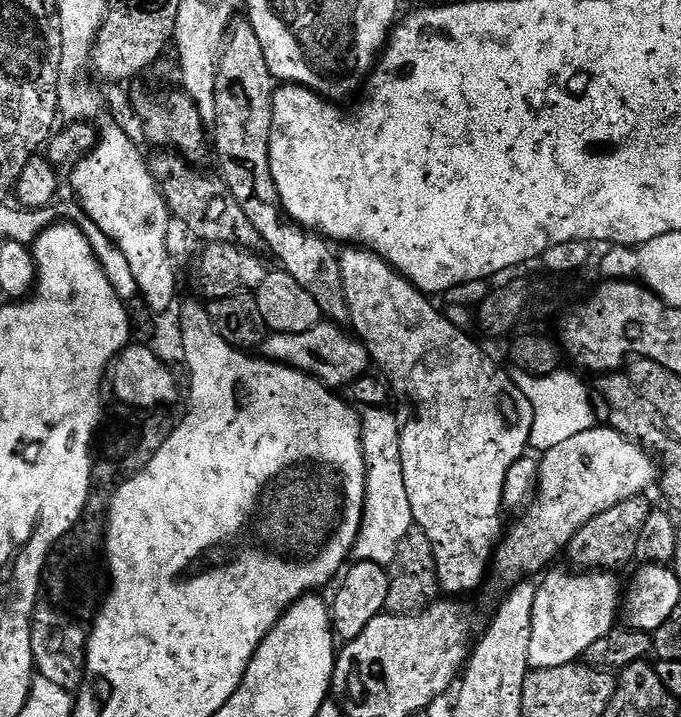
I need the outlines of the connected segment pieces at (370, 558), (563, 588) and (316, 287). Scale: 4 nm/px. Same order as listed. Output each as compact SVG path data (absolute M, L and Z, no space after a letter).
M365 407L360 412L362 450L368 467L364 521L356 539L354 556L375 564L389 565L398 554L402 538L414 527L410 498L406 498L406 478L402 478L402 450L400 449L401 421L392 417L391 407Z
M612 570L571 571L549 571L543 577L544 582L539 583L534 602L534 622L530 634L530 658L528 659L533 669L577 663L584 652L590 650L590 646L594 646L598 638L602 638L602 634L610 634L610 630L617 627L618 613L622 608L622 580L620 584L619 578L616 577L619 575Z
M234 163L236 177L230 188L235 200L246 213L246 218L258 230L261 241L278 258L283 271L290 273L298 286L318 303L323 317L331 323L344 324L349 321L349 304L346 302L345 286L342 285L342 272L339 255L330 248L329 241L319 233L301 228L295 221L288 219L281 206L281 196L274 186L274 178L267 164Z

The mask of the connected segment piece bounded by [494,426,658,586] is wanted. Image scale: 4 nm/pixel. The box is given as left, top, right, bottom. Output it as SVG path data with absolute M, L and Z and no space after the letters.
M593 426L543 453L538 460L538 491L535 493L534 503L527 509L529 512L513 528L511 525L501 539L494 553L494 576L496 572L497 578L508 584L507 586L515 586L529 578L536 578L532 576L539 577L545 569L552 566L547 564L554 563L556 555L559 552L561 555L567 549L574 534L582 526L586 526L590 518L606 514L606 510L618 506L620 502L626 502L635 496L644 496L647 488L657 483L658 464L656 468L652 460L655 459L639 444L632 443L607 426Z

